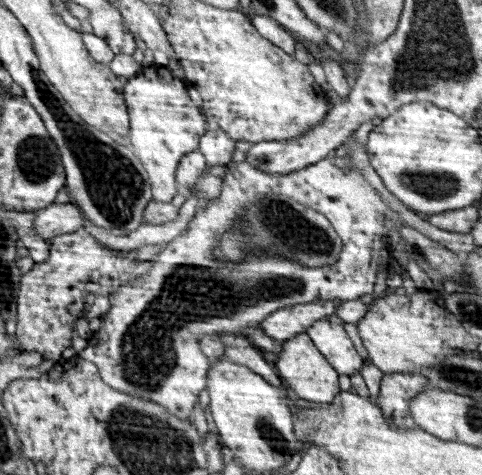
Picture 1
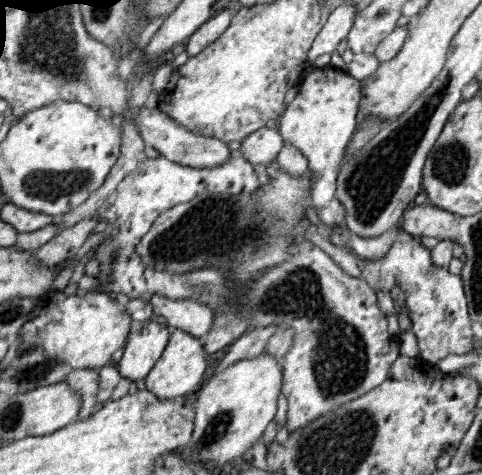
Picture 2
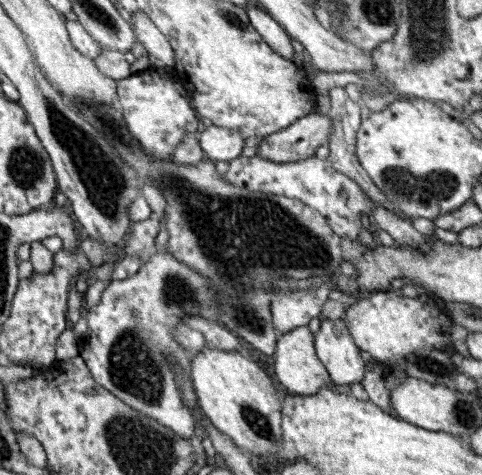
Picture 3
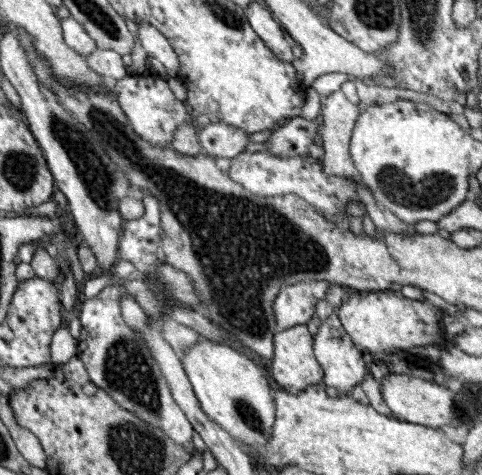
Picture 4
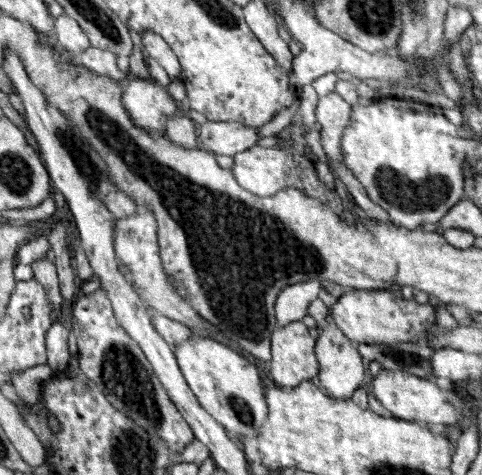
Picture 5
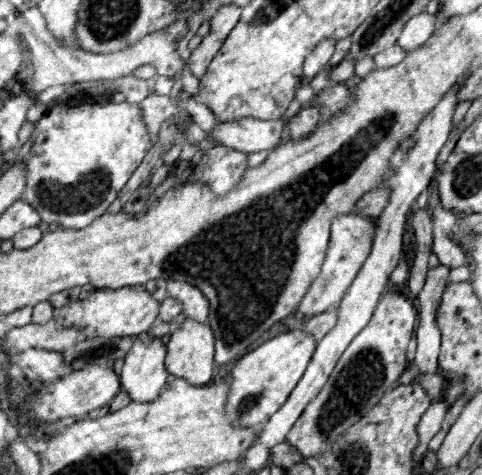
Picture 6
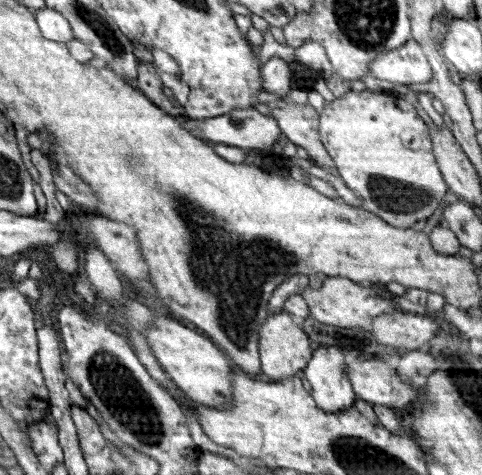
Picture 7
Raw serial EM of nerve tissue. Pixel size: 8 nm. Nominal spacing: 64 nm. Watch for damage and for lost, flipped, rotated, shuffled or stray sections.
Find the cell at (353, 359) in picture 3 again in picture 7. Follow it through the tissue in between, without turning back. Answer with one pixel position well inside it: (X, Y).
(328, 375)

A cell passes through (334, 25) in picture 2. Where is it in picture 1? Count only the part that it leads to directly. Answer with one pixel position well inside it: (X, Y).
(143, 19)

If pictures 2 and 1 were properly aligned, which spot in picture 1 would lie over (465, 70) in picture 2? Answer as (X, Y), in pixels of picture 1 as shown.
(16, 70)

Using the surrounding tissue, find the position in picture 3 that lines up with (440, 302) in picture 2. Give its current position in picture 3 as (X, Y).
(41, 302)

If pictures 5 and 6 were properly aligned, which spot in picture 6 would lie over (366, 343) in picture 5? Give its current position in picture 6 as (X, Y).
(115, 343)

